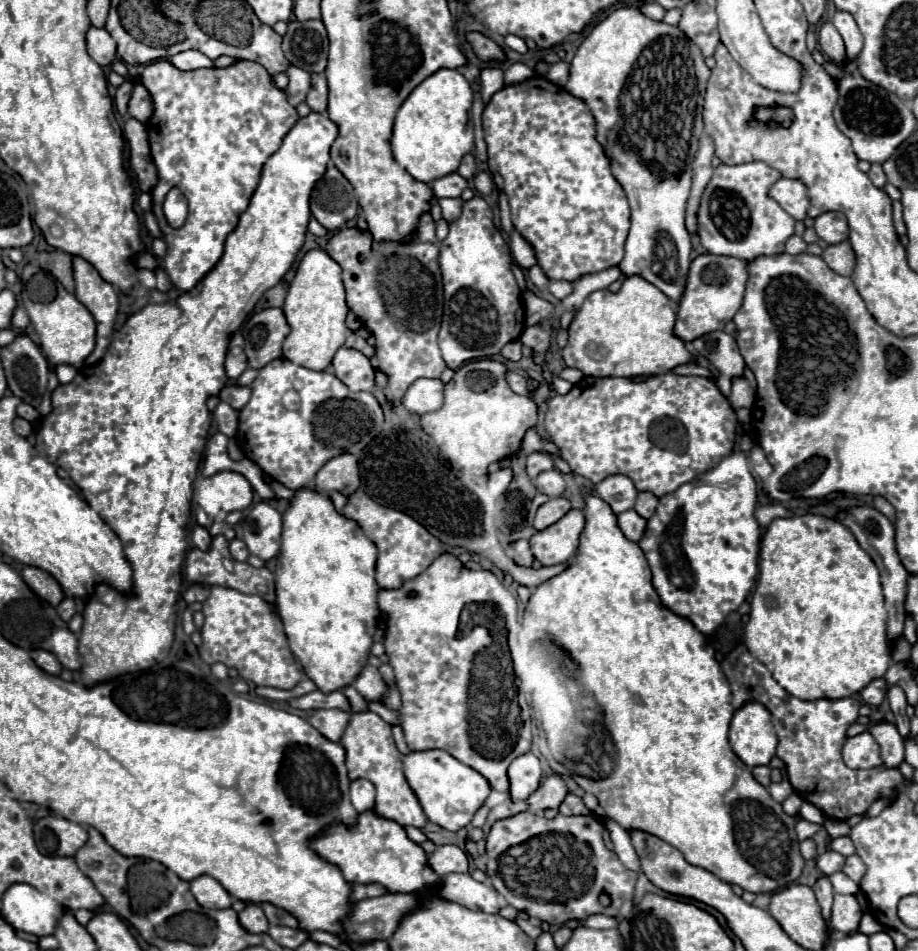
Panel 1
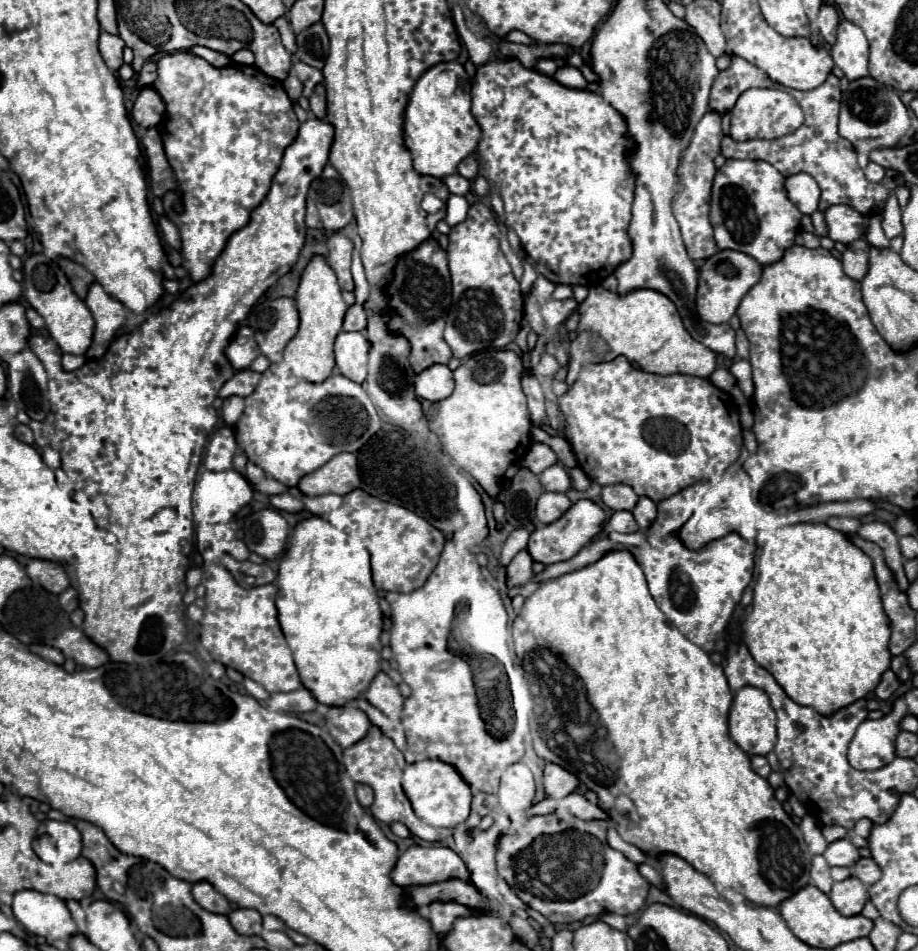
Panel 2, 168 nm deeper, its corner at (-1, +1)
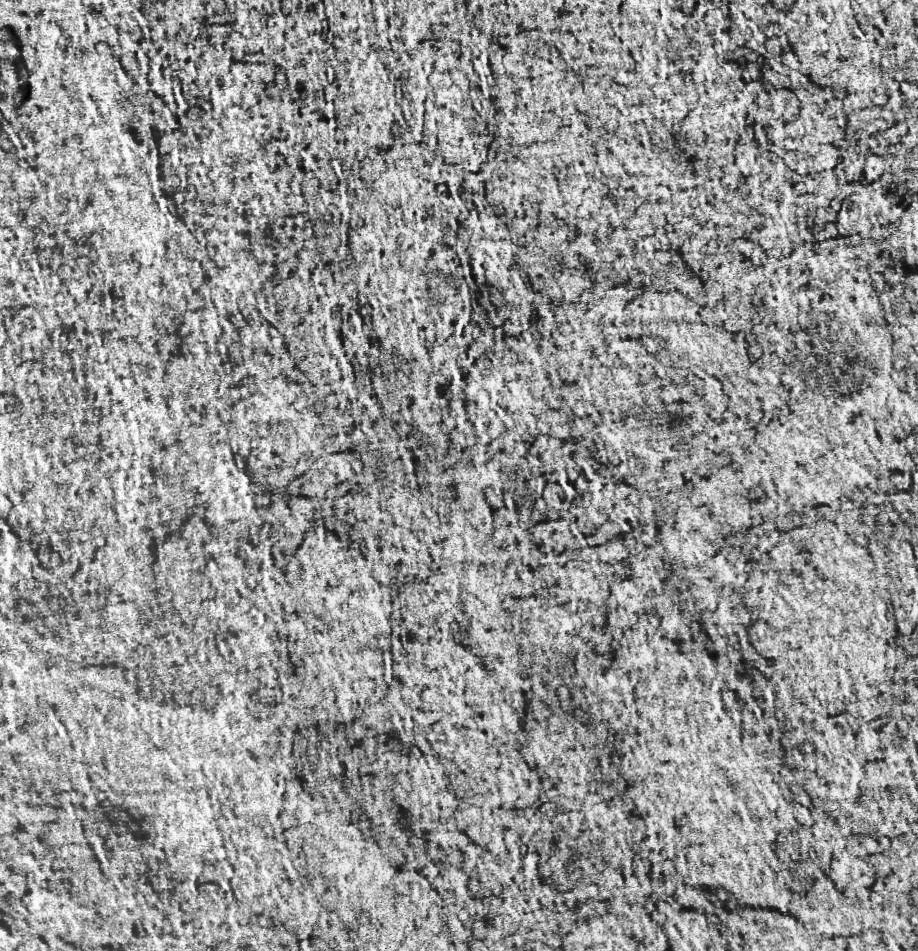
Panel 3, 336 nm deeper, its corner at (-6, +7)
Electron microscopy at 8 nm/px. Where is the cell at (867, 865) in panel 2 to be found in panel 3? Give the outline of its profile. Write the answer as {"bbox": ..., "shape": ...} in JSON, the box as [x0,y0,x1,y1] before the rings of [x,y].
{"bbox":[868,853,892,877],"shape":[[[882,853],[880,855],[872,855],[872,859],[868,859],[868,863],[876,871],[878,877],[886,877],[886,875],[892,873],[892,861],[890,861],[890,857],[886,857]]]}

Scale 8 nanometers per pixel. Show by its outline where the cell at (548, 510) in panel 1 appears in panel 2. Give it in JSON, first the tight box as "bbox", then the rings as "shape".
{"bbox":[537,493,571,523],"shape":[[[543,493],[537,501],[537,519],[541,523],[553,523],[569,507],[571,507],[571,501],[565,493]]]}

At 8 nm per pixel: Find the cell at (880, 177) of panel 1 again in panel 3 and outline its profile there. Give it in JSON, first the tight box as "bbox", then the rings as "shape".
{"bbox":[864,155,884,181],"shape":[[[870,155],[866,161],[864,161],[864,181],[876,181],[884,171],[884,161],[876,155]]]}

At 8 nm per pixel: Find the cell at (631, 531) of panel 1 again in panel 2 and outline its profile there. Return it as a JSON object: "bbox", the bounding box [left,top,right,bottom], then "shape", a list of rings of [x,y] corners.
{"bbox":[609,511,639,533],"shape":[[[615,511],[609,519],[609,527],[617,533],[635,533],[639,529],[631,511]]]}

